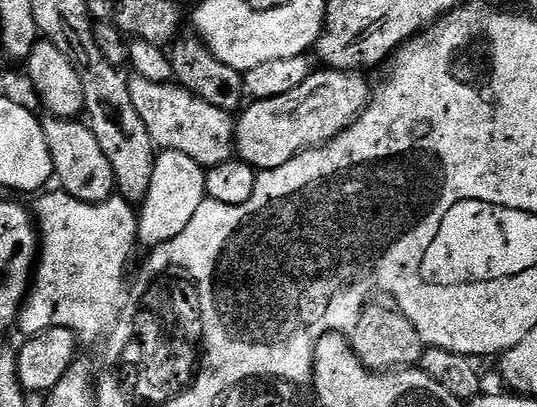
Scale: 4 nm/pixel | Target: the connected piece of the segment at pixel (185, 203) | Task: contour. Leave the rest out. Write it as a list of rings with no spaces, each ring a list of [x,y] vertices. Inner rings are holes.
[[[167,150],[156,155],[151,176],[150,197],[140,203],[137,220],[137,237],[140,245],[154,248],[169,241],[187,224],[191,224],[191,216],[199,212],[199,204],[206,200],[205,193],[206,171],[191,156],[183,156],[183,152]]]

